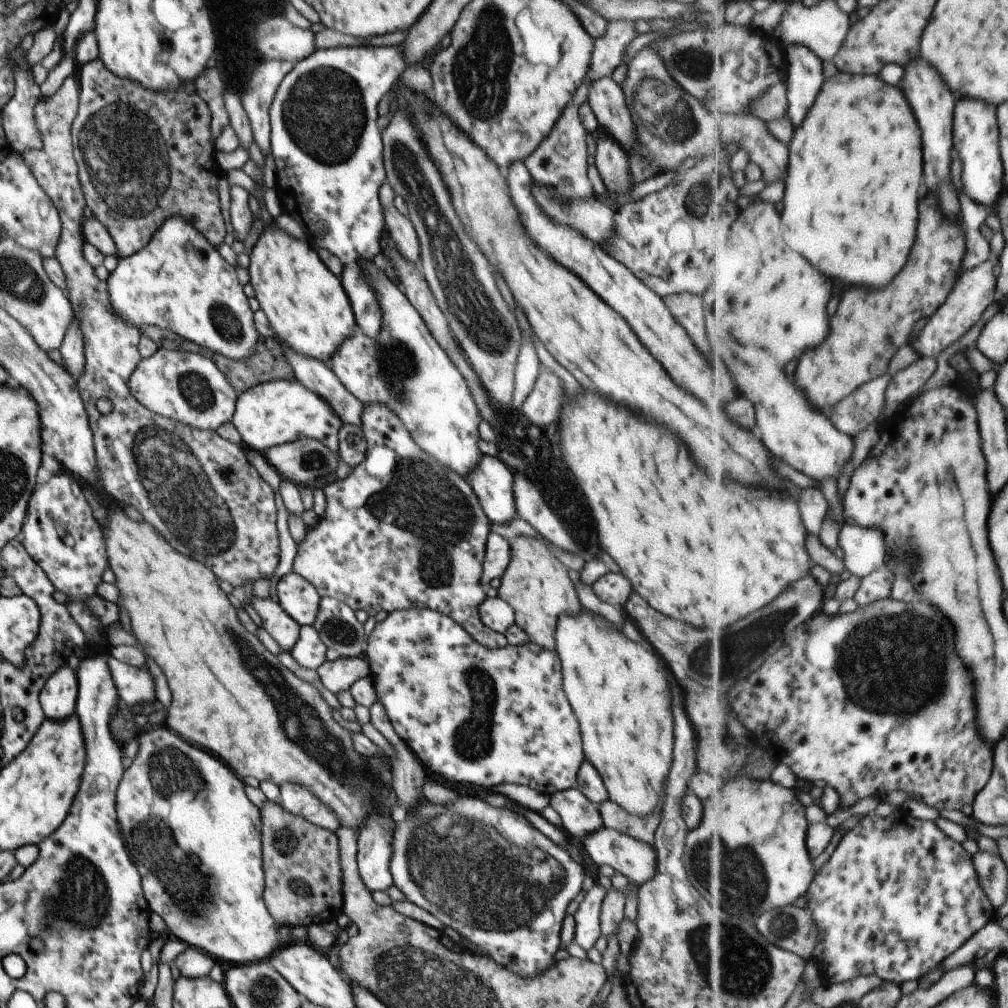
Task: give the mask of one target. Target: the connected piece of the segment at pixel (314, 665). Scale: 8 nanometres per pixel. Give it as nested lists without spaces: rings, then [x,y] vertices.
[[[313,625],[300,627],[298,634],[298,640],[290,652],[292,658],[302,668],[317,670],[326,661],[326,651],[328,650],[326,644],[320,640],[320,636]]]

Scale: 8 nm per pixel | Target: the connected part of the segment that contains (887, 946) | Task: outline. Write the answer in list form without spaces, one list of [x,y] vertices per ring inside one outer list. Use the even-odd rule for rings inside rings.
[[[899,808],[889,817],[877,816],[870,812],[860,823],[848,832],[840,841],[834,854],[824,864],[807,894],[807,902],[814,913],[816,924],[820,928],[820,944],[816,950],[815,959],[820,963],[828,984],[842,984],[858,978],[876,974],[885,981],[896,982],[899,985],[910,980],[920,981],[920,978],[930,974],[932,970],[942,967],[942,964],[956,951],[959,951],[967,942],[988,926],[993,920],[995,906],[988,898],[984,886],[980,884],[980,874],[974,864],[974,855],[970,854],[961,842],[956,842],[948,836],[935,821],[925,821],[911,816],[903,808]]]

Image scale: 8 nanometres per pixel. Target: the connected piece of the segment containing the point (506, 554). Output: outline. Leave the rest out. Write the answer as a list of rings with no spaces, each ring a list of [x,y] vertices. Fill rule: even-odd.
[[[491,530],[487,536],[485,546],[482,584],[486,586],[486,583],[489,583],[494,578],[501,579],[510,564],[510,560],[510,541]]]

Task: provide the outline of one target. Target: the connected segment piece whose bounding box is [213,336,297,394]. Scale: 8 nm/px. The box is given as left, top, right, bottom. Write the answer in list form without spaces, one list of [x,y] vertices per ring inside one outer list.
[[[275,337],[258,338],[254,362],[249,358],[232,360],[226,356],[213,356],[220,372],[228,379],[232,388],[241,394],[249,388],[272,380],[297,380],[284,356],[284,350]]]

